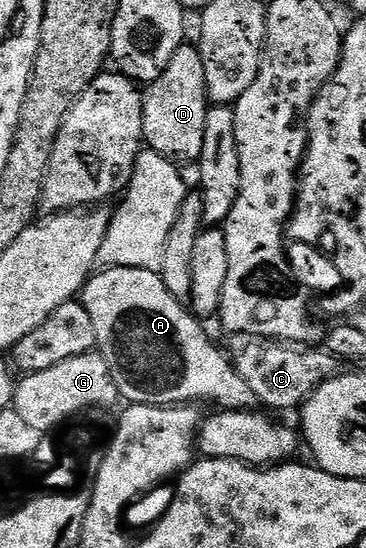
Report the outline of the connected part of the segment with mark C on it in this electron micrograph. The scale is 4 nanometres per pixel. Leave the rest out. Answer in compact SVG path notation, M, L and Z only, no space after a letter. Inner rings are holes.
M255 337L245 338L236 347L234 366L236 371L254 389L254 397L261 408L272 411L292 411L303 408L305 401L325 381L341 374L341 360L326 349L305 349L291 343L278 343ZM320 350L320 351L316 351ZM272 410L272 411L271 411Z

